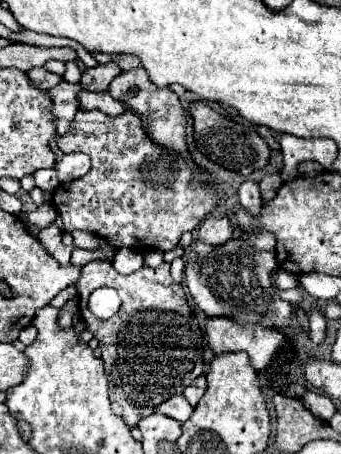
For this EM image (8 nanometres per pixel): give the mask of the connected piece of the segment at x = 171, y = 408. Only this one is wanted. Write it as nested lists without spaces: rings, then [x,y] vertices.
[[[177,394],[177,396],[169,398],[169,400],[165,400],[161,406],[157,406],[157,412],[165,414],[165,416],[169,416],[169,418],[175,418],[175,420],[179,420],[179,422],[185,422],[185,420],[191,418],[193,406],[185,400],[183,394]]]

